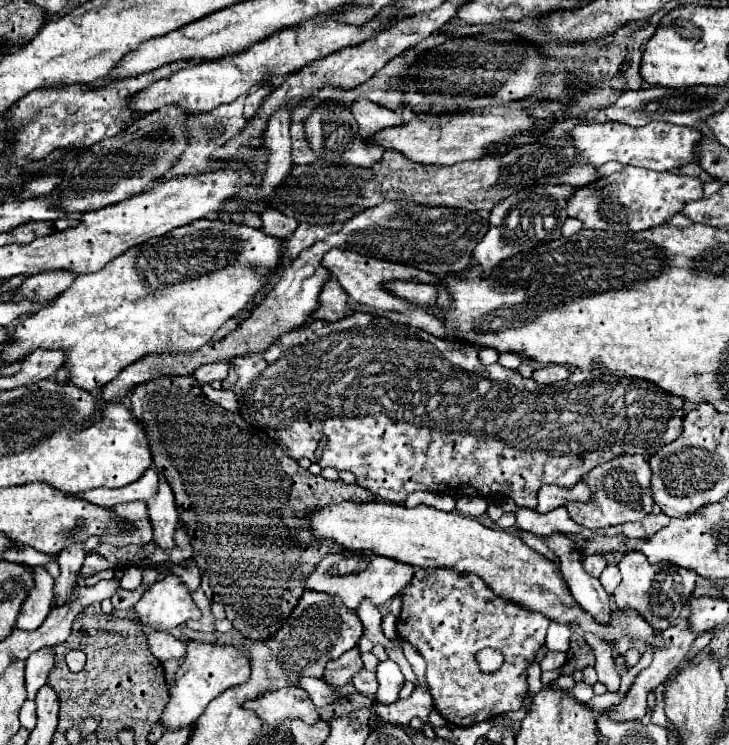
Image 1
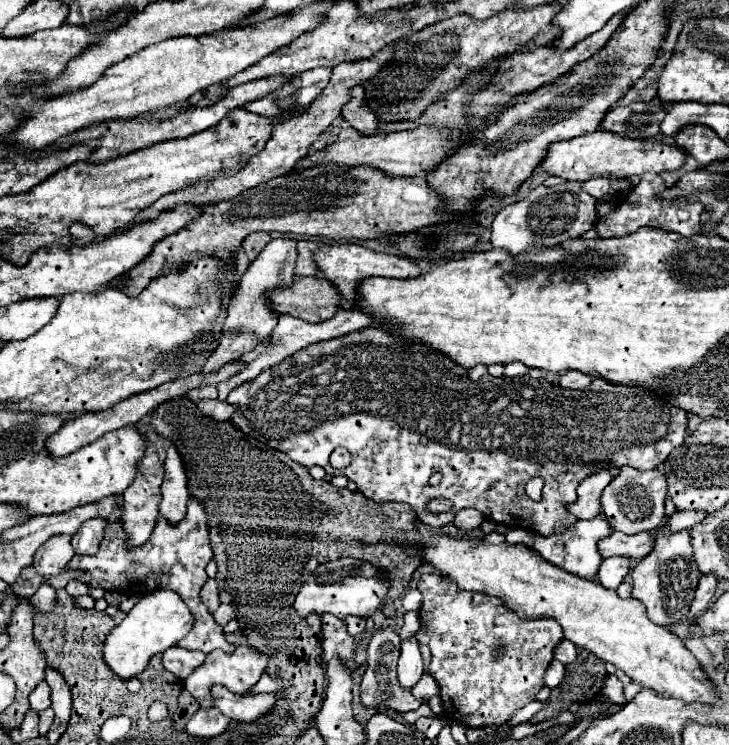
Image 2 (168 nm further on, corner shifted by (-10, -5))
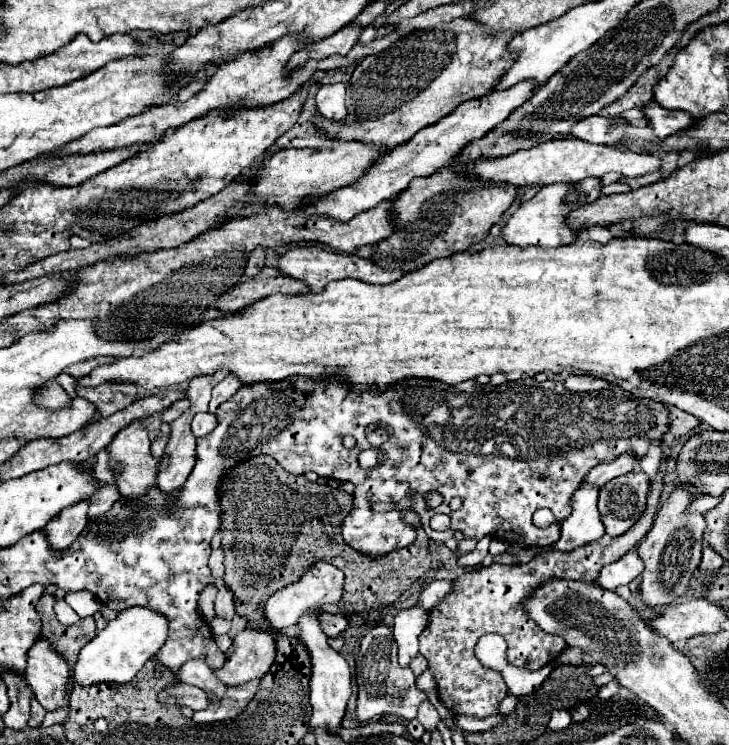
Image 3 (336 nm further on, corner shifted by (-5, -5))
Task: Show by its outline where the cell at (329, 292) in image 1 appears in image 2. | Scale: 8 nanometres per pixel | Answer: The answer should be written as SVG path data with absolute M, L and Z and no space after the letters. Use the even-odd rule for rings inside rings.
M295 277L291 287L281 287L279 291L273 289L269 299L277 313L289 313L307 323L327 321L341 307L335 285L319 277Z

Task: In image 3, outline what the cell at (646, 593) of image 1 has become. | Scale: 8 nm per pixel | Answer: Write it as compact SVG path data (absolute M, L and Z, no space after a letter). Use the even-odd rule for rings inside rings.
M676 487L656 513L654 527L638 545L638 555L644 561L640 591L650 607L664 607L678 601L686 589L692 573L700 565L702 557L702 533L706 519L702 513L690 513L688 507L694 495L686 487Z

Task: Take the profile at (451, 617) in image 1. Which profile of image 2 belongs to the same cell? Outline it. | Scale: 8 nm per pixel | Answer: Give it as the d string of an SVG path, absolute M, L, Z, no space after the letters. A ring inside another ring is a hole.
M421 575L417 587L423 593L423 603L419 609L421 629L415 639L431 649L429 673L439 685L445 715L467 727L499 727L507 723L517 709L531 703L541 691L543 675L553 661L553 649L563 639L563 629L555 619L523 621L507 609L501 599L483 593L459 591L453 581L441 575Z

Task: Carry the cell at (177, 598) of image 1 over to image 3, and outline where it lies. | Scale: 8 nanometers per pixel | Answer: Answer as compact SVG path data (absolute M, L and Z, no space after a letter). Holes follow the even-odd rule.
M130 607L118 613L114 621L110 621L88 645L80 649L68 681L82 687L98 683L128 683L142 669L142 665L158 653L166 637L168 619L164 615L144 607Z

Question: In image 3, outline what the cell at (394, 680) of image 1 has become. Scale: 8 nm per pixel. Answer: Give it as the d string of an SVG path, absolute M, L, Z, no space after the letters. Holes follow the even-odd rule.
M420 605L396 613L392 631L398 643L398 661L402 667L408 667L408 663L418 655L418 637L426 629L426 623L428 611Z

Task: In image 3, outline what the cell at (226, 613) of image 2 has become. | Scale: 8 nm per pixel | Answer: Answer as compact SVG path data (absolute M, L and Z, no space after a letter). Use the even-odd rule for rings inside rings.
M216 579L216 587L218 587L218 595L216 595L214 602L215 613L218 617L232 620L236 614L234 593L224 585L222 579Z

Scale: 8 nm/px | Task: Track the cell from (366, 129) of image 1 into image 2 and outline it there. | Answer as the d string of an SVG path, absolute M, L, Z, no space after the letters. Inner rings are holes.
M355 87L351 91L351 101L341 109L341 115L363 135L373 135L379 131L379 119L371 107L367 107L367 99L363 99L363 95L363 87Z

